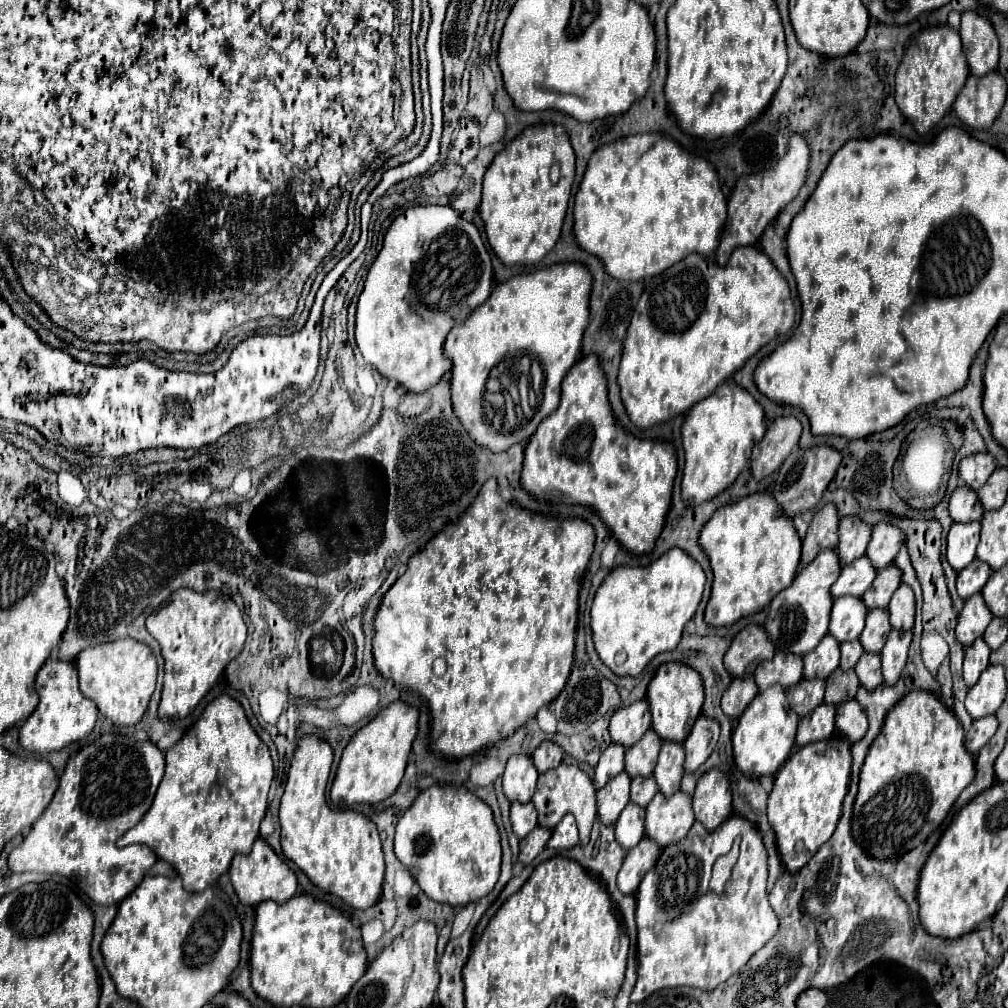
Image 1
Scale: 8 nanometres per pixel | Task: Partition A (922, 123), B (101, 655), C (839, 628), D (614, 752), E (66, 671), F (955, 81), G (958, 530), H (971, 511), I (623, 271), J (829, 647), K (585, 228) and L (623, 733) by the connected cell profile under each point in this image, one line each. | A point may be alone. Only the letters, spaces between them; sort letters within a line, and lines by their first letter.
A F
B
C
D
E
G
H
I K
J
L

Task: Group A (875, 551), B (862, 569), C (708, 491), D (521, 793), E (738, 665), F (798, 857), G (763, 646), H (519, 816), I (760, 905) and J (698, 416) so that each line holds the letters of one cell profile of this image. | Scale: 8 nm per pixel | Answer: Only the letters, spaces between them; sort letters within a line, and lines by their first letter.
A
B
C J
D
E G
F
H
I

